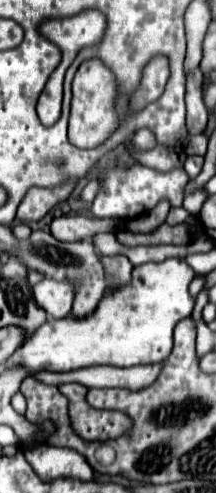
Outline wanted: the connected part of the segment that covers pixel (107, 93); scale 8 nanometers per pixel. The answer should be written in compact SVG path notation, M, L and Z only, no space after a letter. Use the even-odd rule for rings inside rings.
M86 61L80 65L74 83L72 83L72 111L70 111L70 127L68 137L70 143L80 149L98 147L104 139L108 139L118 127L118 115L114 111L114 75L102 65L102 61Z

